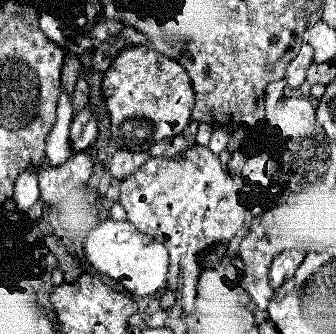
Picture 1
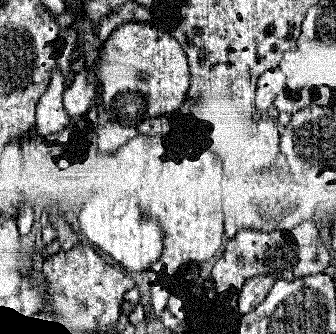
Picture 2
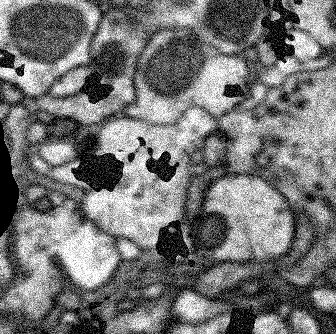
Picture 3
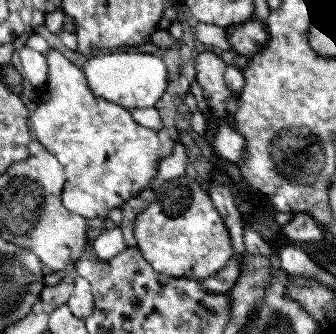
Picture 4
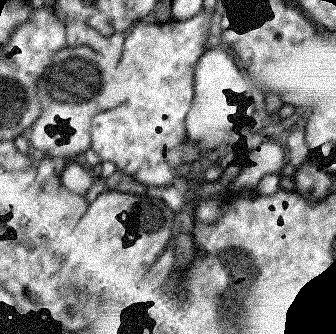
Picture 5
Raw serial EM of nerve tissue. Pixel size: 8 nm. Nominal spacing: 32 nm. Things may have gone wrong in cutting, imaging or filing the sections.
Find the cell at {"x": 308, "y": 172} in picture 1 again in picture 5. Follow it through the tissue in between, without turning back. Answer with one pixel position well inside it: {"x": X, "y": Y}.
{"x": 79, "y": 81}

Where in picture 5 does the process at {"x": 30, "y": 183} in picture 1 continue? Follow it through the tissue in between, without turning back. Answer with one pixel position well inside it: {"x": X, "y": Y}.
{"x": 268, "y": 182}

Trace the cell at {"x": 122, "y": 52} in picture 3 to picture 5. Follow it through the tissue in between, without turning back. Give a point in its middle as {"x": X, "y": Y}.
{"x": 106, "y": 9}

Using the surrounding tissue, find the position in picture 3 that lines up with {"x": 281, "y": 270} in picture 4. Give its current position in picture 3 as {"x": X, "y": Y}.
{"x": 326, "y": 283}

